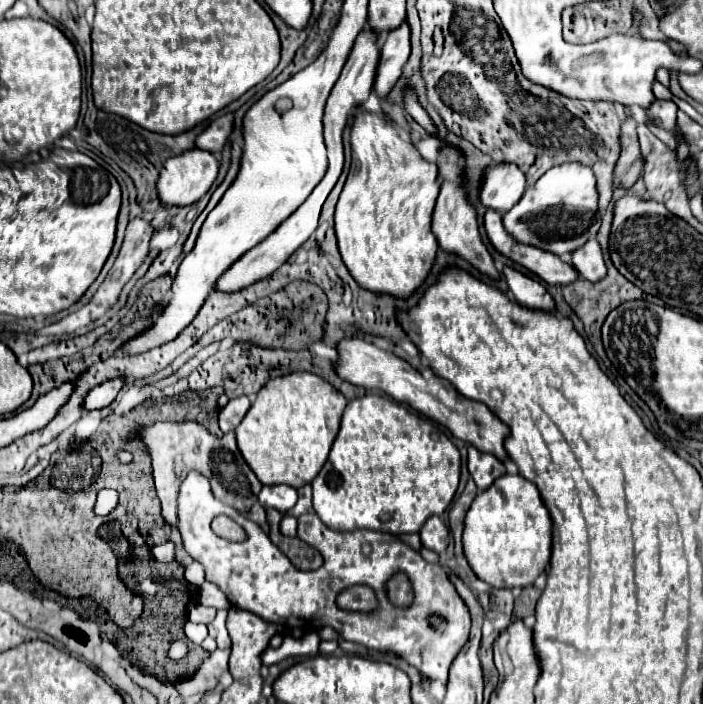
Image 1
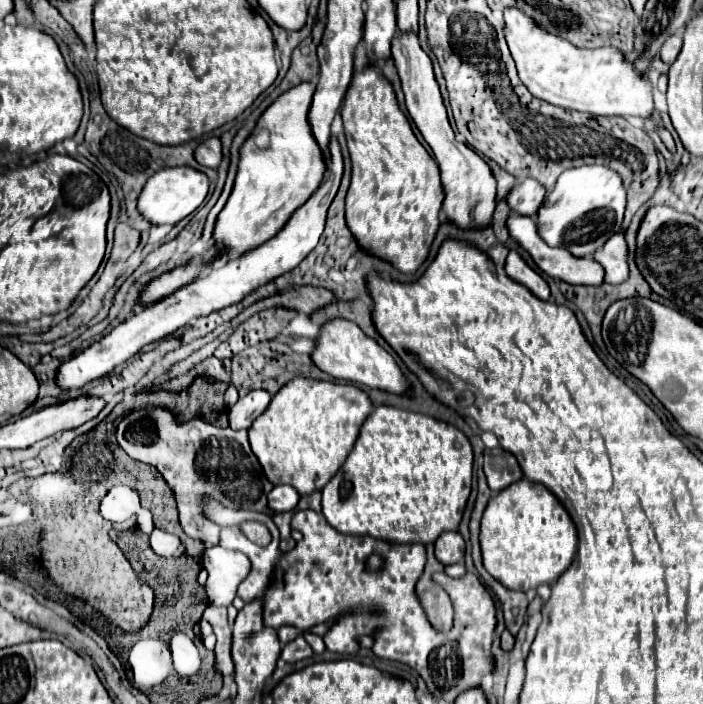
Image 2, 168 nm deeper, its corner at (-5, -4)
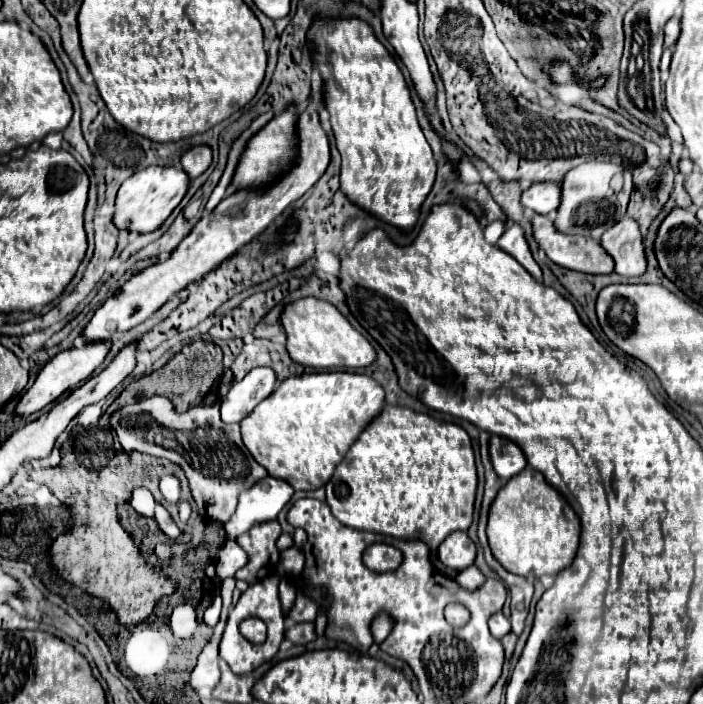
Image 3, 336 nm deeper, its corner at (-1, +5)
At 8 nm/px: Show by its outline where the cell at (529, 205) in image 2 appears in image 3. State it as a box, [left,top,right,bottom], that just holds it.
[522,181,560,215]

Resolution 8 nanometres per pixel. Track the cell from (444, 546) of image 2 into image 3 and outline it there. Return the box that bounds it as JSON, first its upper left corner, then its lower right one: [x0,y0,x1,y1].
[438,531,476,571]

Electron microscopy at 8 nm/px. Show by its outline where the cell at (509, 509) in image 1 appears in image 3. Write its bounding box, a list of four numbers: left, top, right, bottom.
[488,467,580,577]

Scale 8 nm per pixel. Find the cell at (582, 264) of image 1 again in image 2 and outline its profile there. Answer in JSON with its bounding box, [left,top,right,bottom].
[594,234,628,284]

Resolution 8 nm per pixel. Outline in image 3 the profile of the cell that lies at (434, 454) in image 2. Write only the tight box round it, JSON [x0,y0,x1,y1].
[326,405,476,551]

